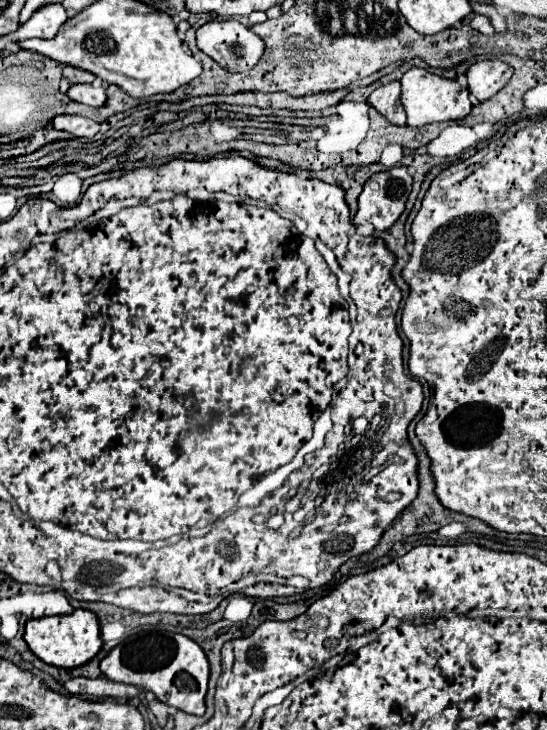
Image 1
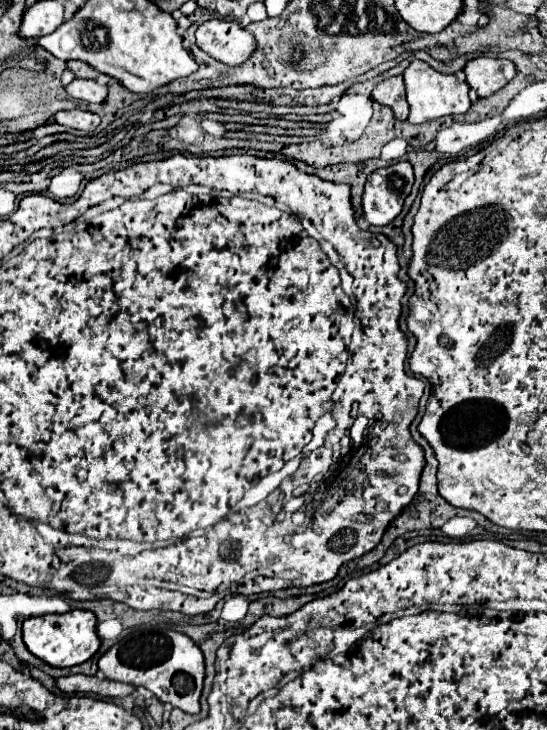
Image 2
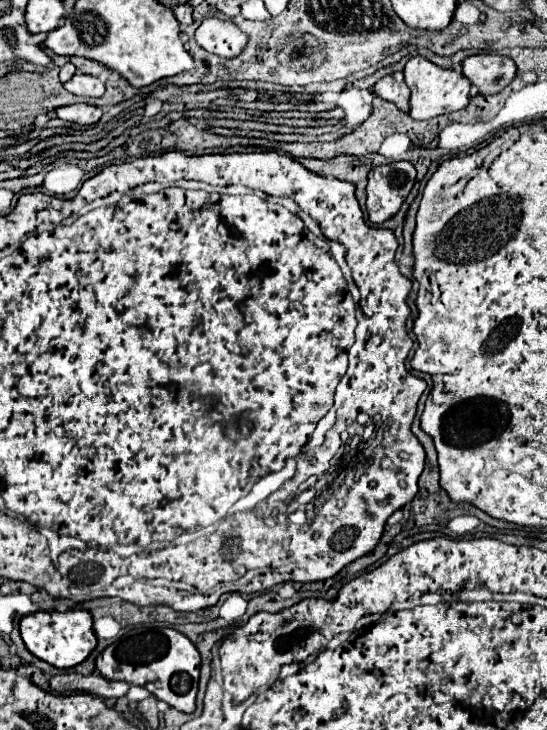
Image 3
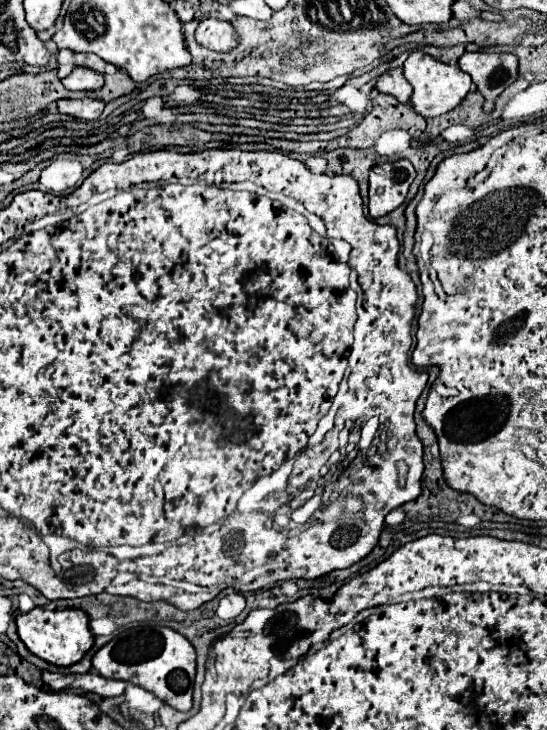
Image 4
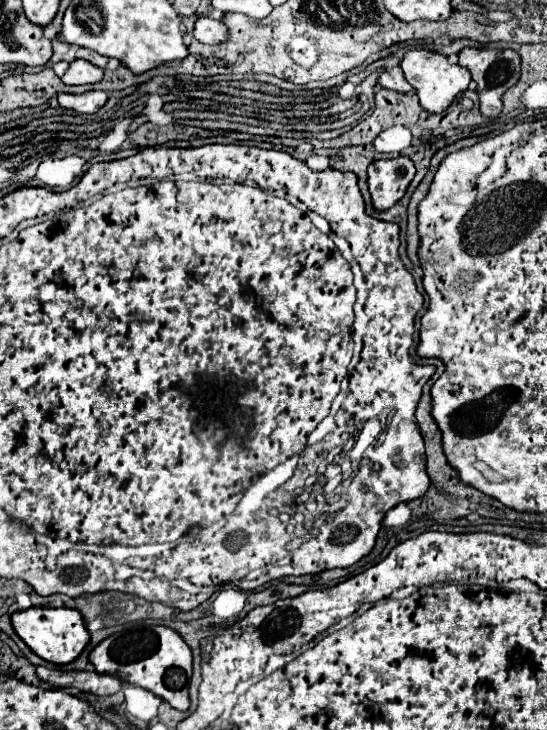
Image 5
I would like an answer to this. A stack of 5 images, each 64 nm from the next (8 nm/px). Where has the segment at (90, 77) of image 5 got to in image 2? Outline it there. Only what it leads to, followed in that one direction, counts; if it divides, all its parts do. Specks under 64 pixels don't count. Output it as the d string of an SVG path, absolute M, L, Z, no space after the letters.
M76 78L76 80L72 80L72 82L66 86L66 92L68 92L72 98L100 104L100 102L104 102L104 98L106 98L106 94L108 94L108 88L96 84L94 80Z

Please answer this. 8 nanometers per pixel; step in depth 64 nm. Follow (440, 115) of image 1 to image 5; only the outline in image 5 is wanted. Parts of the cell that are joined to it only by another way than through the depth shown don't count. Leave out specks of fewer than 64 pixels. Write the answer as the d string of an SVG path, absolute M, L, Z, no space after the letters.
M410 50L410 52L406 52L400 66L404 70L406 80L414 86L418 100L420 100L420 106L426 112L432 112L432 114L444 112L462 92L466 92L466 88L470 84L470 72L466 68L452 64L446 56L430 52L430 50Z

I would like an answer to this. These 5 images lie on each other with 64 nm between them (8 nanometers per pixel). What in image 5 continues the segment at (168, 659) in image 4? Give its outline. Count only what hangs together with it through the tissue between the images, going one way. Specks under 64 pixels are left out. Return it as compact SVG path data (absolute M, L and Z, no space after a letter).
M134 624L118 634L108 636L102 640L92 652L90 662L94 664L96 672L118 676L124 682L134 686L142 686L156 694L158 698L166 700L176 710L188 710L188 682L192 678L192 650L188 644L166 626L150 626L150 624Z

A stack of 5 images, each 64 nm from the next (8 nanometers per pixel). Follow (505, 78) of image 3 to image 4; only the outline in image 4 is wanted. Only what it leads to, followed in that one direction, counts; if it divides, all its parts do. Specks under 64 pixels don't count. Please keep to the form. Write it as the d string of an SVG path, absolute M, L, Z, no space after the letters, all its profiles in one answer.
M466 52L458 66L470 74L478 92L486 98L484 110L492 112L492 104L502 90L518 78L518 60L514 54L496 54L496 52Z

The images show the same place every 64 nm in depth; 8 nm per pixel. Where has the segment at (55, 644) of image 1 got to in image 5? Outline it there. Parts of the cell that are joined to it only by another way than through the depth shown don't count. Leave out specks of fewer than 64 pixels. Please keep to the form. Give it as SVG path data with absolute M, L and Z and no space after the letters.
M48 606L28 608L12 614L12 624L16 634L26 642L26 646L34 654L44 658L46 662L60 666L74 662L90 642L90 632L86 630L82 614L72 608L48 608Z

